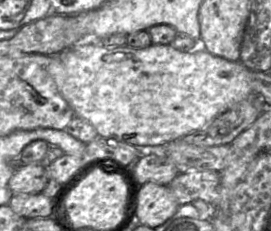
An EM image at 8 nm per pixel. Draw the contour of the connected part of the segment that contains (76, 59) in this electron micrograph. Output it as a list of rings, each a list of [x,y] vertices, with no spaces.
[[[82,41],[71,49],[49,56],[50,74],[75,117],[90,122],[99,136],[136,146],[141,154],[156,151],[171,141],[204,129],[230,107],[254,93],[250,85],[250,69],[240,61],[226,60],[201,47],[182,52],[170,44],[152,44],[137,49],[128,45],[106,47],[100,41]]]

